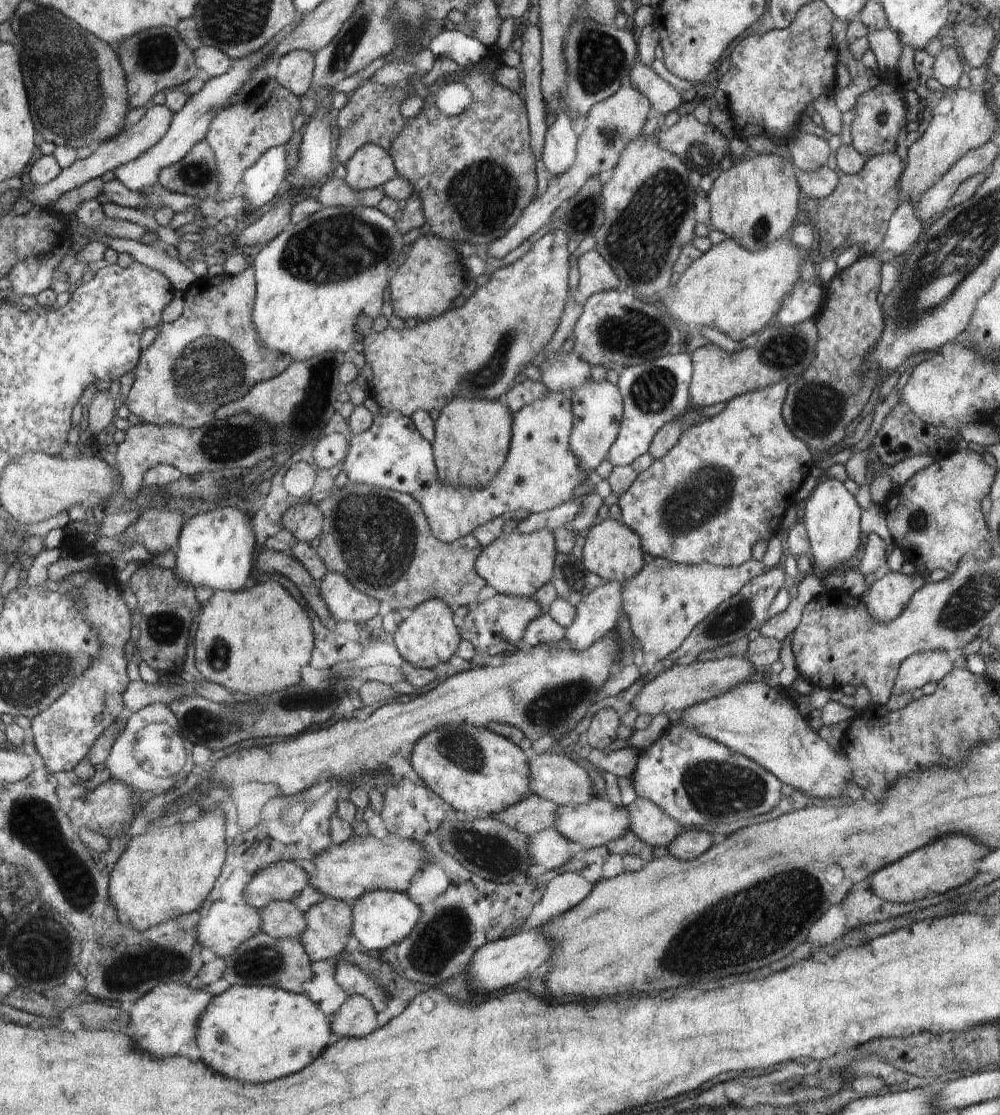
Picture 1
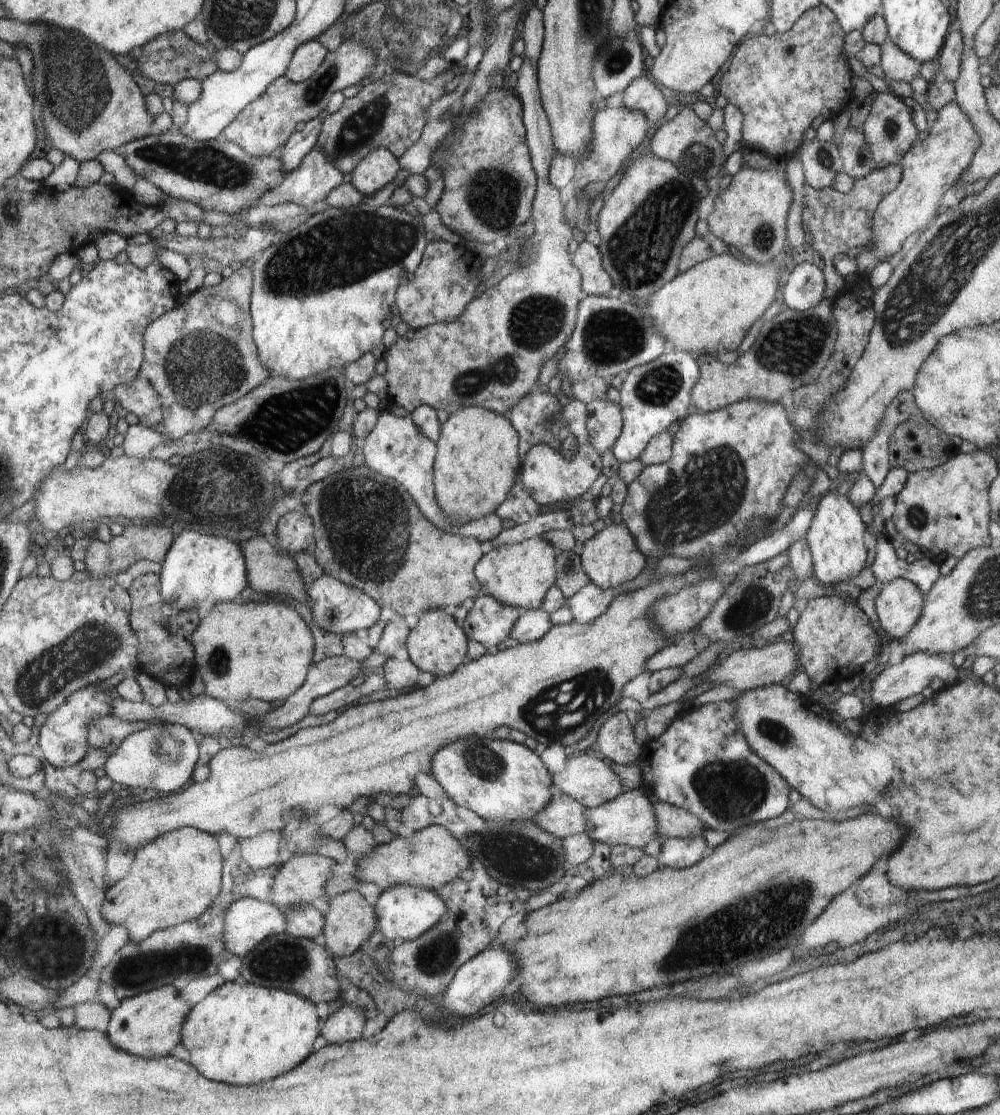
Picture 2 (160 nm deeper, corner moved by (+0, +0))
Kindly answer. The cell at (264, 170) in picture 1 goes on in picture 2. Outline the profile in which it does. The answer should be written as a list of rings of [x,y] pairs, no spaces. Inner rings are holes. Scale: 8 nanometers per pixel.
[[[319,117],[309,120],[292,134],[282,148],[279,148],[278,156],[283,160],[287,174],[316,146],[318,135],[321,133],[321,122]]]

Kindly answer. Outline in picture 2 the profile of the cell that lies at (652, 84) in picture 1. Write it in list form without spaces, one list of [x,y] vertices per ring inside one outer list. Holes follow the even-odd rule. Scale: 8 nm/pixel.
[[[644,77],[634,80],[632,84],[624,91],[623,106],[627,109],[640,111],[648,117],[655,125],[657,120],[665,120],[666,100],[658,86]]]

